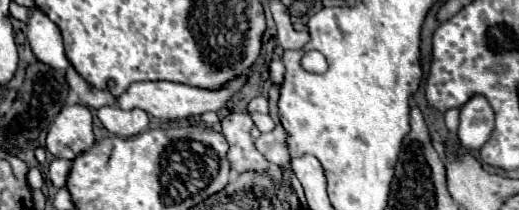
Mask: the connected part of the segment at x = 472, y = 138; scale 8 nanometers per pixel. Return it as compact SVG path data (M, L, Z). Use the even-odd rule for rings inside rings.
M485 97L469 99L461 109L461 123L459 123L459 143L465 151L475 153L479 151L493 131L493 109Z

